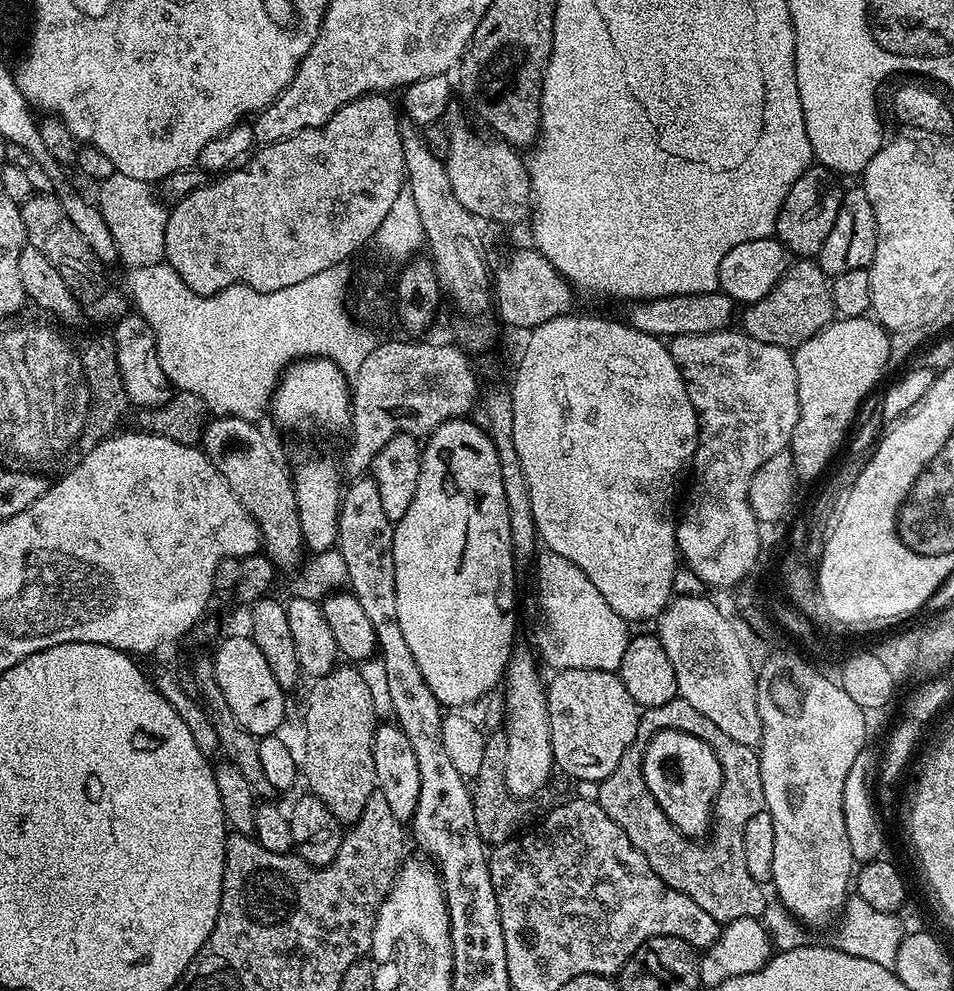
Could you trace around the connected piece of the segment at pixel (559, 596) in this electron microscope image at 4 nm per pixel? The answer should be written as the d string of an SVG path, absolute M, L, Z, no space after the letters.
M544 550L535 557L536 584L540 587L540 608L548 621L544 624L544 637L540 640L539 655L544 655L543 663L549 664L552 670L606 670L616 672L622 662L622 654L626 654L630 639L629 625L602 598L602 594L595 588L594 582L574 566L562 554Z

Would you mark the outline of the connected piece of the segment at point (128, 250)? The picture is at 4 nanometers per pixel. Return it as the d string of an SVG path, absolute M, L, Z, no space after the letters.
M115 172L110 174L110 178L99 181L98 188L100 188L98 207L102 218L106 218L106 226L110 226L110 234L114 234L117 257L121 261L125 260L129 269L161 263L164 260L169 209L158 192L156 197L156 192L152 189L155 187L149 181Z

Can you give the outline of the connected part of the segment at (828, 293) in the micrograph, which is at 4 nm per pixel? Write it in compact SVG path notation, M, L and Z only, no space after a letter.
M796 258L789 263L781 280L777 282L772 290L764 298L759 298L743 309L745 311L738 316L738 324L742 331L750 338L758 338L758 342L766 342L770 346L782 346L783 348L794 350L806 338L814 338L818 330L822 330L826 325L832 323L834 319L834 309L832 306L832 286L830 277L821 270L819 263L812 258Z

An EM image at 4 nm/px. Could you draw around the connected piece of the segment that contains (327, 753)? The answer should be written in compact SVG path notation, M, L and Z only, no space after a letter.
M337 666L325 676L315 677L312 689L308 692L308 705L304 708L304 756L302 752L302 776L308 779L307 791L326 802L330 814L340 820L341 825L355 824L370 802L370 794L377 791L374 774L374 734L378 717L376 717L376 700L372 697L372 688L368 680L356 666Z

